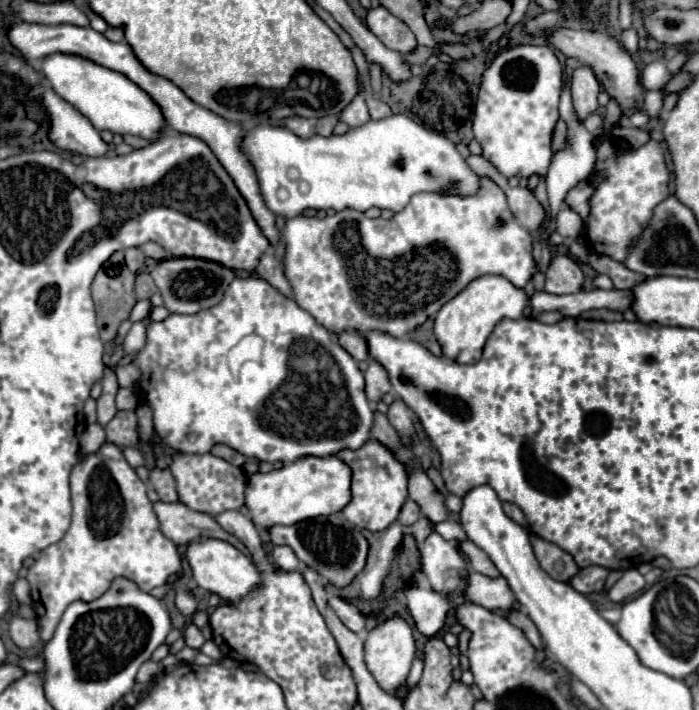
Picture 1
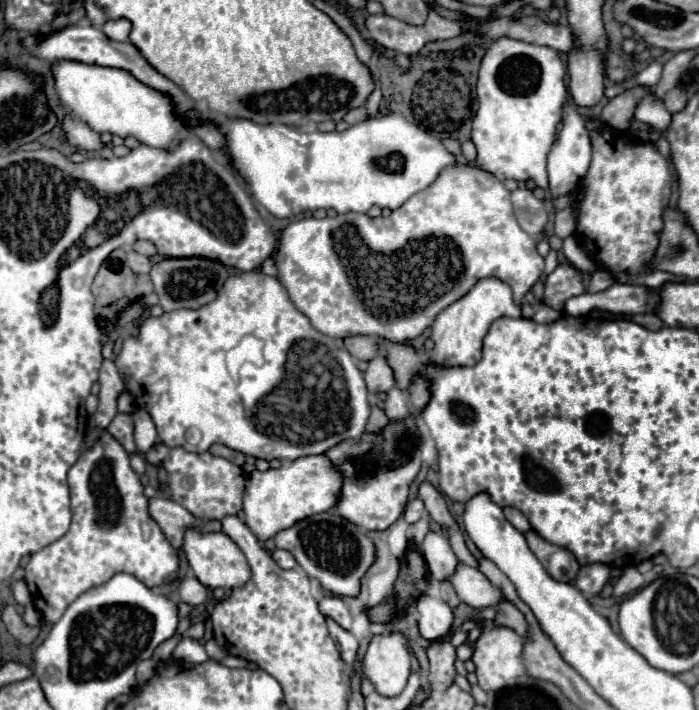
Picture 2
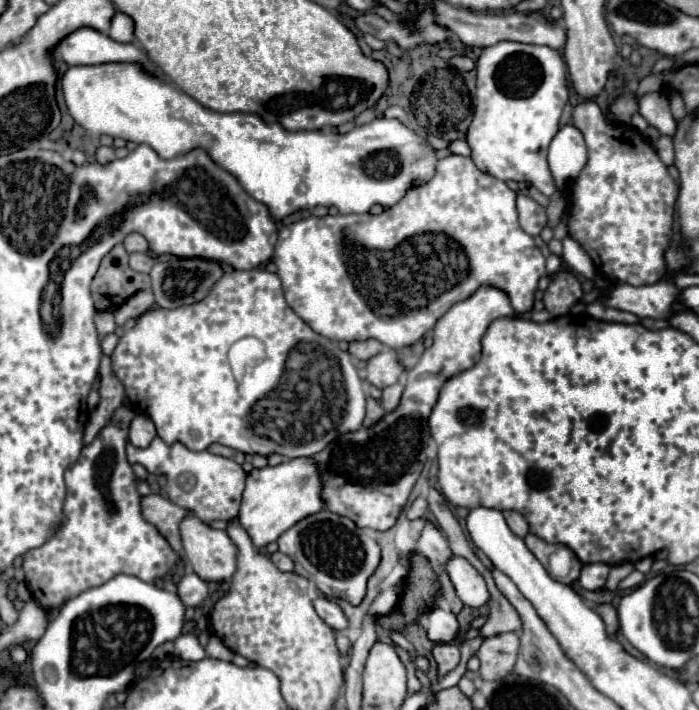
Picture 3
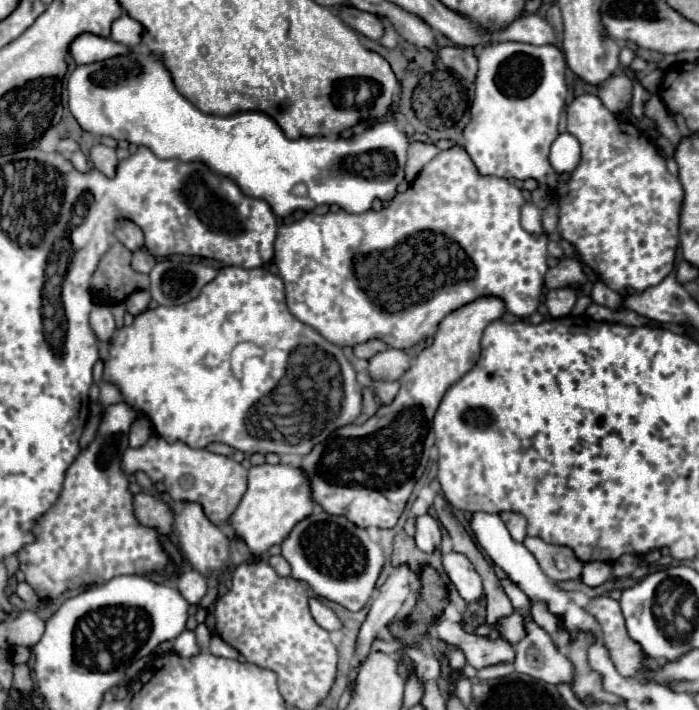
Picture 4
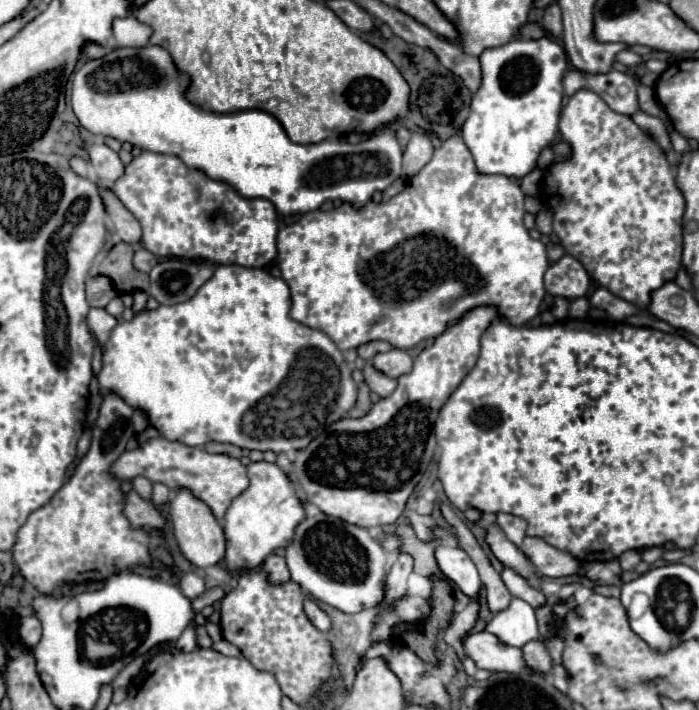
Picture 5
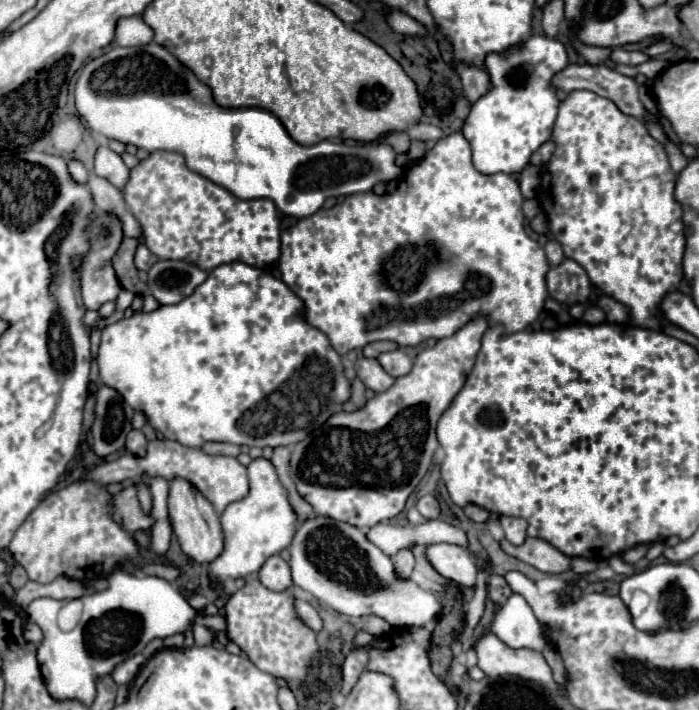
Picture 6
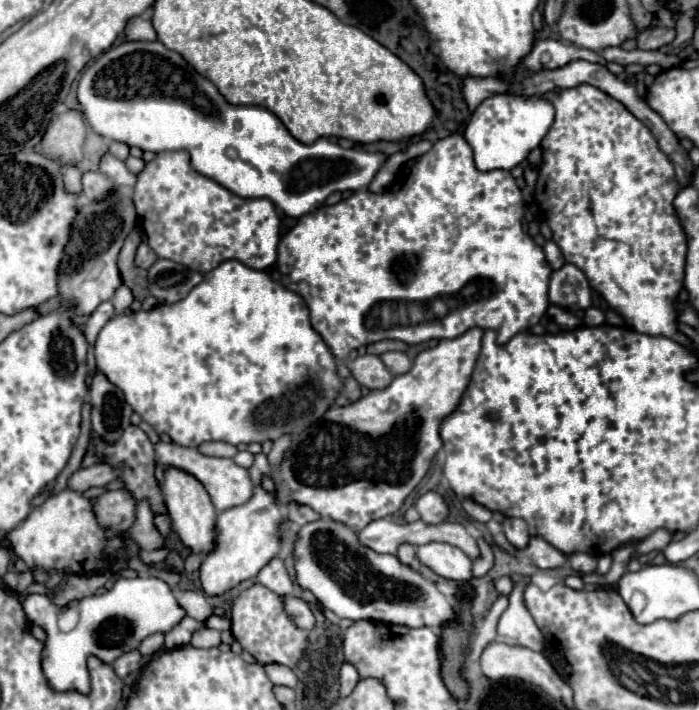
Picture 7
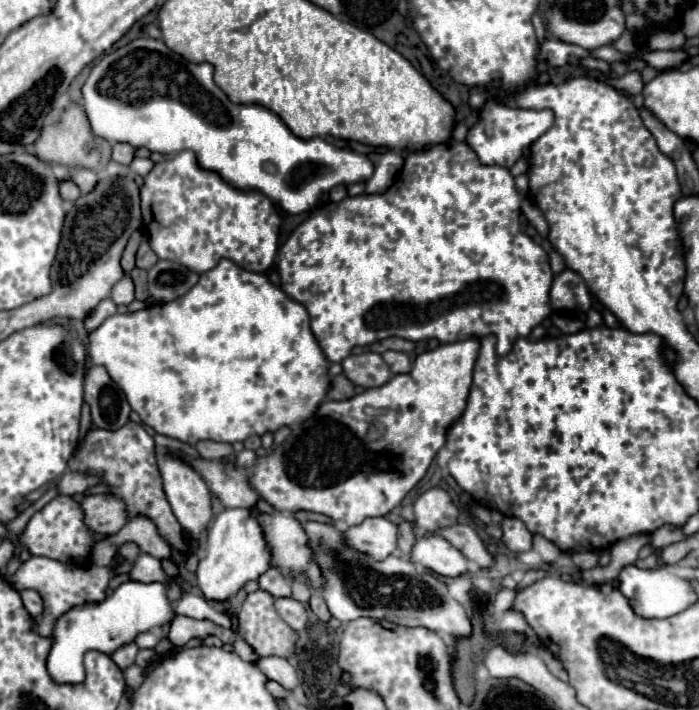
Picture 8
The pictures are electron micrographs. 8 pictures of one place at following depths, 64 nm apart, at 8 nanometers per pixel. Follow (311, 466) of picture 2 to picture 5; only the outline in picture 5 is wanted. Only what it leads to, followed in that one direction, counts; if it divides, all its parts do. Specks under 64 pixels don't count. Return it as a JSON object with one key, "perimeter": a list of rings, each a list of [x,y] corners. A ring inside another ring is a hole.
{"perimeter":[[[264,460],[252,462],[248,466],[248,478],[248,490],[232,502],[224,516],[224,532],[228,542],[224,558],[224,566],[228,560],[226,570],[258,568],[268,554],[272,554],[276,548],[286,548],[292,542],[296,524],[300,524],[300,520],[306,516],[306,506],[300,498],[298,484],[276,464]]]}

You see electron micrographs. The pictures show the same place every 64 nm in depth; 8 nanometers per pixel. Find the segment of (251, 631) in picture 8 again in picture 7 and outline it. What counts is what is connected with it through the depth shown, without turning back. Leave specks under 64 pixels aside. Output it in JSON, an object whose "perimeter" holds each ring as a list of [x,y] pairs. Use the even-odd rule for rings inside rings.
{"perimeter":[[[262,584],[250,586],[232,602],[232,634],[240,646],[256,658],[260,666],[280,664],[296,668],[308,648],[308,634],[290,620],[284,610],[284,598],[276,596]]]}

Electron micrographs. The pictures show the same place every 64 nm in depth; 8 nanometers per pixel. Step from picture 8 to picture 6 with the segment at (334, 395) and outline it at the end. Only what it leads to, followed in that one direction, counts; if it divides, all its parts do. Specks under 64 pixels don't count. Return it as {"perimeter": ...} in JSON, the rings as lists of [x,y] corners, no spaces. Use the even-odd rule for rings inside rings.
{"perimeter":[[[356,378],[352,382],[352,398],[348,400],[348,404],[344,404],[344,410],[346,412],[356,412],[366,404],[366,400],[368,400],[366,398],[366,386]]]}

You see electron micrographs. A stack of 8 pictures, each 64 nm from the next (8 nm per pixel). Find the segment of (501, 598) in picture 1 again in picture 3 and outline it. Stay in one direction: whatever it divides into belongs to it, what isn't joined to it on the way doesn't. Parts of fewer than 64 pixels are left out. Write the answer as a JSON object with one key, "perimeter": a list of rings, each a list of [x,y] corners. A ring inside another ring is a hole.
{"perimeter":[[[452,556],[452,560],[448,562],[446,572],[448,572],[460,600],[466,606],[480,608],[480,606],[490,602],[490,592],[486,588],[484,576],[470,562],[466,562],[460,556]]]}

